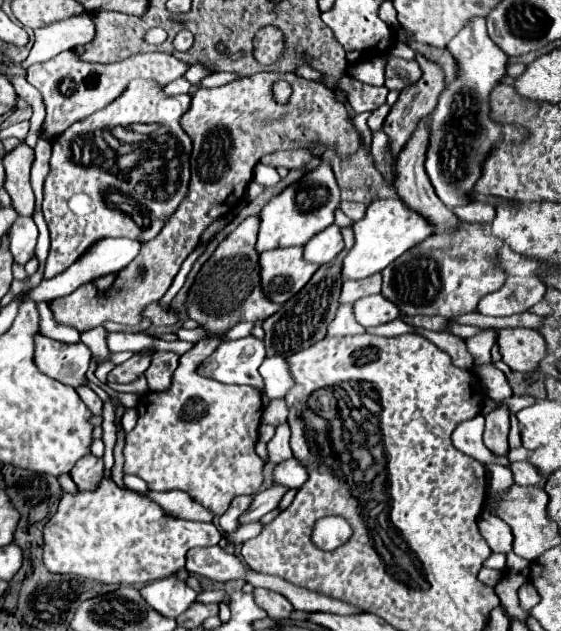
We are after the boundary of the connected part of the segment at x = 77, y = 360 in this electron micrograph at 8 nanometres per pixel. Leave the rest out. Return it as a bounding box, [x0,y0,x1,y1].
[34,337,90,387]

